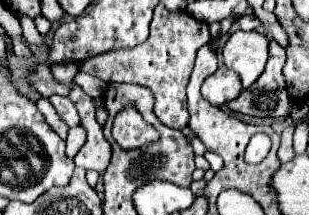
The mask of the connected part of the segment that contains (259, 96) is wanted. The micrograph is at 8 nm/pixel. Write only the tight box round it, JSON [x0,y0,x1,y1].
[228,40,292,118]

